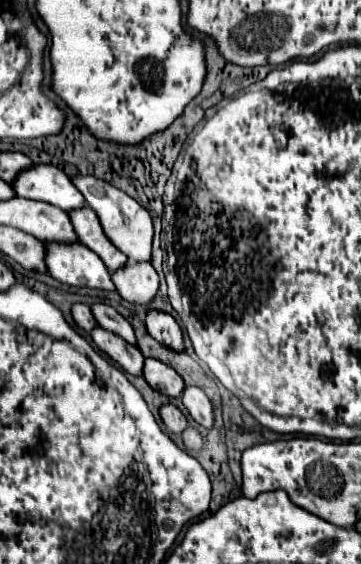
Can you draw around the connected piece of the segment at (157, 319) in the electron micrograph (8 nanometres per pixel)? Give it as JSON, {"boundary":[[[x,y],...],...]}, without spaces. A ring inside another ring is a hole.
{"boundary":[[[149,308],[147,310],[147,332],[159,340],[161,344],[173,348],[173,350],[183,350],[183,336],[181,336],[181,328],[175,322],[175,318],[163,310],[155,310]]]}

